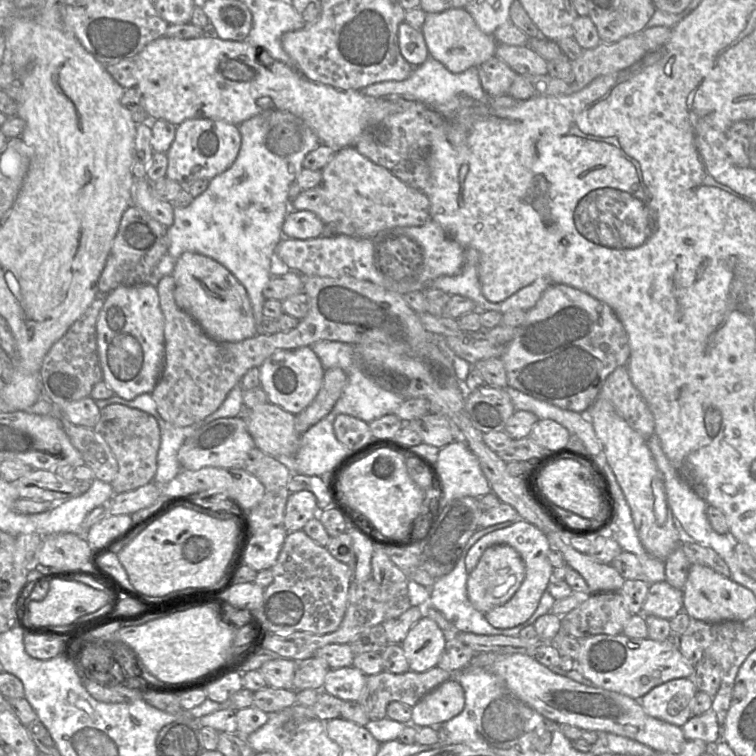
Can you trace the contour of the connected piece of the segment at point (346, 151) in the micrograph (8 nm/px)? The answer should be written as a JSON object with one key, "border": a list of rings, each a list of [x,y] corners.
{"border":[[[354,146],[335,151],[321,173],[321,183],[315,188],[302,191],[291,203],[290,211],[311,211],[325,225],[334,225],[338,235],[372,238],[394,228],[422,226],[430,220],[430,201],[422,191],[408,186],[388,169],[363,156]]]}

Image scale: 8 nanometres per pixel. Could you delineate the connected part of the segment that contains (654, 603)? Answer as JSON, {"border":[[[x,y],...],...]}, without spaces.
{"border":[[[665,580],[650,584],[642,606],[642,615],[672,619],[683,610],[683,589],[672,587]]]}

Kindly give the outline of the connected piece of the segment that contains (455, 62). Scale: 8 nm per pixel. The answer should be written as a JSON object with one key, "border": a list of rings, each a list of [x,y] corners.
{"border":[[[450,8],[442,12],[427,13],[421,31],[430,56],[453,73],[478,67],[495,55],[498,44],[493,34],[488,35],[479,29],[465,8]]]}

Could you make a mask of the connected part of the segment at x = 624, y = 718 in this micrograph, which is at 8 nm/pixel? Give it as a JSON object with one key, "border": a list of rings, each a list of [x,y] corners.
{"border":[[[521,653],[499,655],[490,671],[503,679],[506,686],[524,703],[544,717],[558,723],[575,726],[581,730],[613,733],[635,740],[656,752],[678,754],[686,741],[682,728],[656,719],[645,713],[638,699],[596,686],[586,686],[568,677],[555,674],[533,656]]]}

